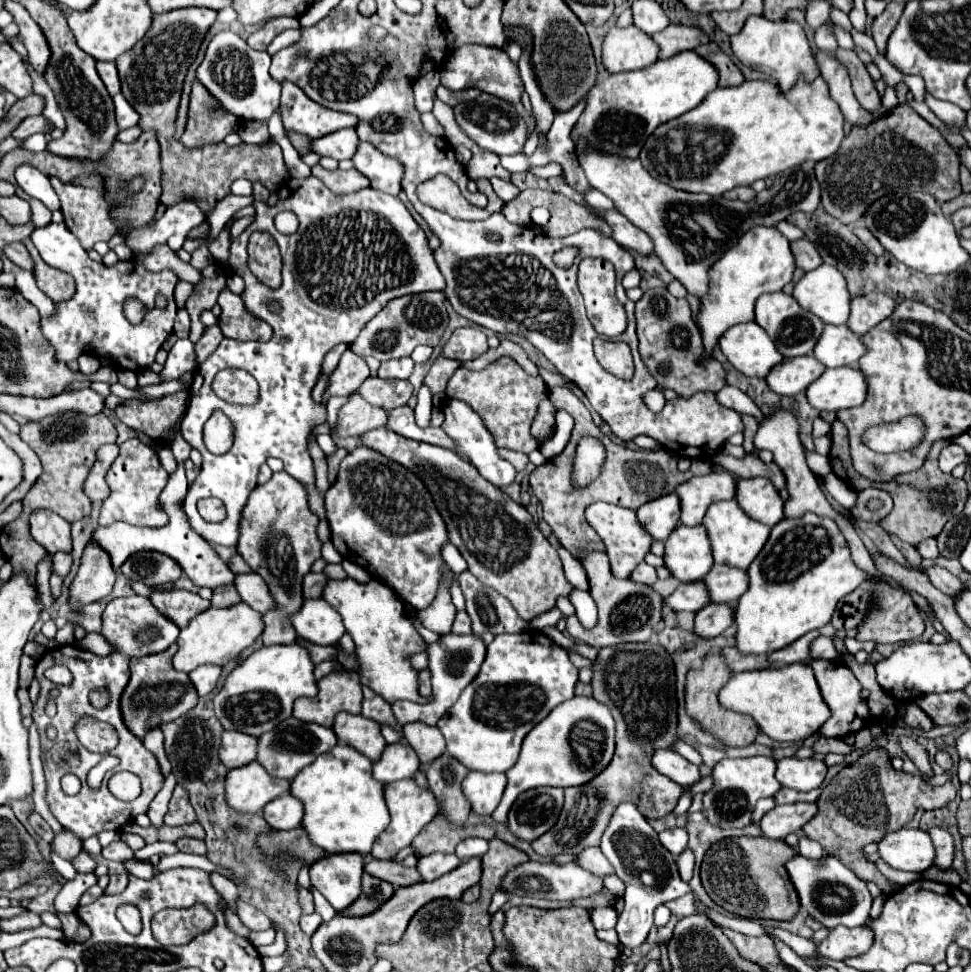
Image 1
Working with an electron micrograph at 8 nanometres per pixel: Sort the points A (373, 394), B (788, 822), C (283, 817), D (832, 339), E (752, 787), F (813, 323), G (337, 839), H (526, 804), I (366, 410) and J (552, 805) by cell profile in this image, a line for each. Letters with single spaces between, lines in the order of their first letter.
A
B
C
D
E
F
G
H J
I

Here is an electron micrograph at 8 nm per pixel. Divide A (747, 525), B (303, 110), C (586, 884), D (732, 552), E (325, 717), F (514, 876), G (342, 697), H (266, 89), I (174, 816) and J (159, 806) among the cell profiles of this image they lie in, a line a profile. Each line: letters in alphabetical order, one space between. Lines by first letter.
A D
B
C F
E G
H
I
J

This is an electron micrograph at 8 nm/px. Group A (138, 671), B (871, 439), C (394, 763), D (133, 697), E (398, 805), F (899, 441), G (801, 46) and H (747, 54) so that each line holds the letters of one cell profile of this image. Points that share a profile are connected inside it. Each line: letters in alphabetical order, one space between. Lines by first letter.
A D
B F
C
E
G H

